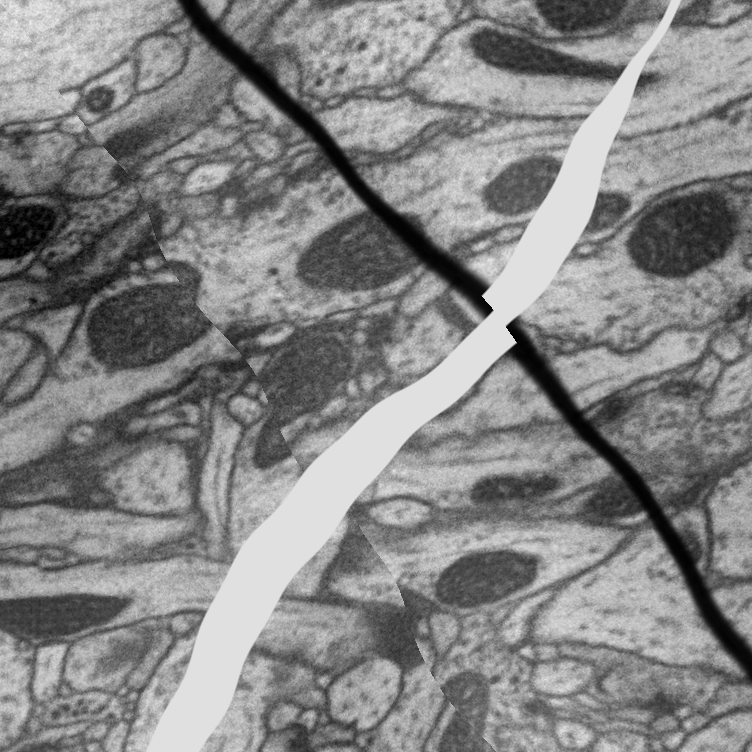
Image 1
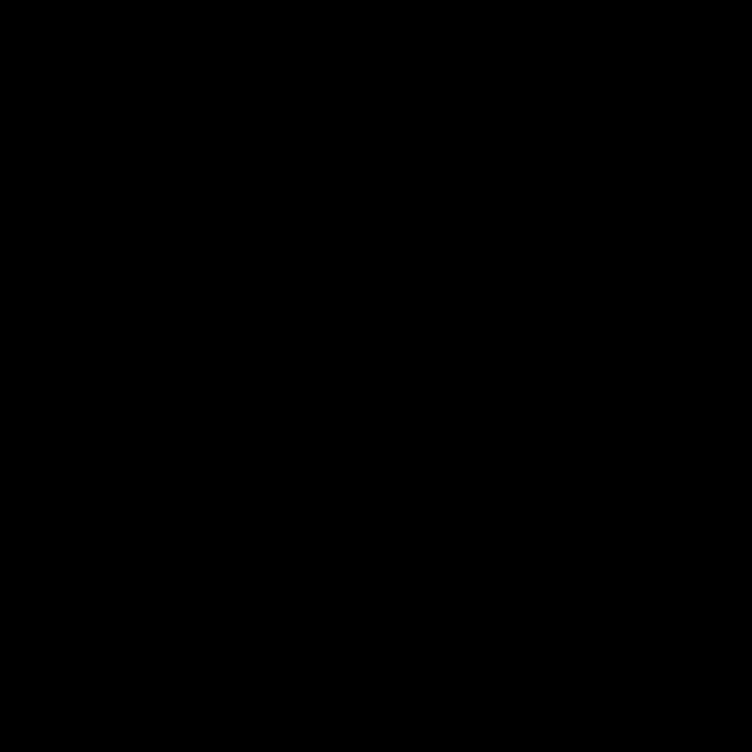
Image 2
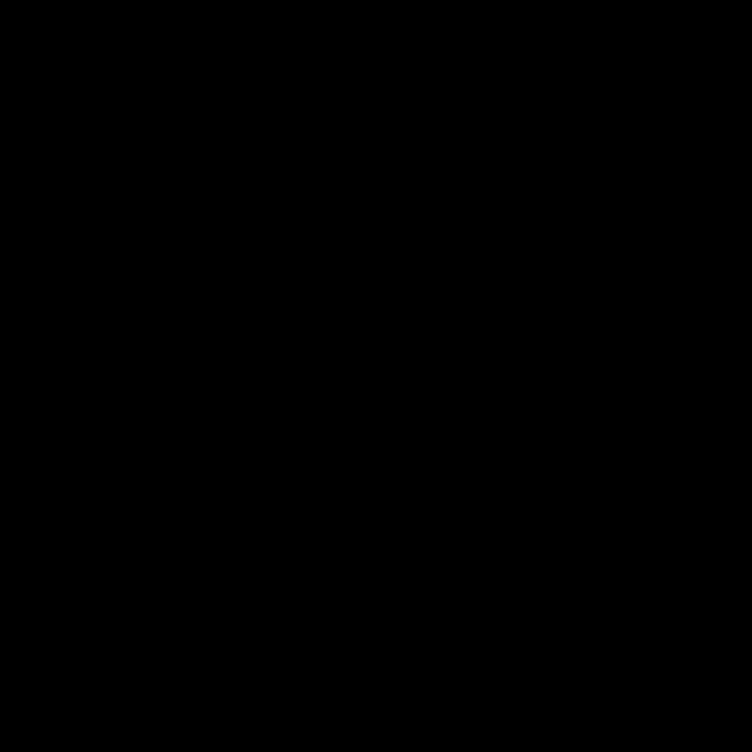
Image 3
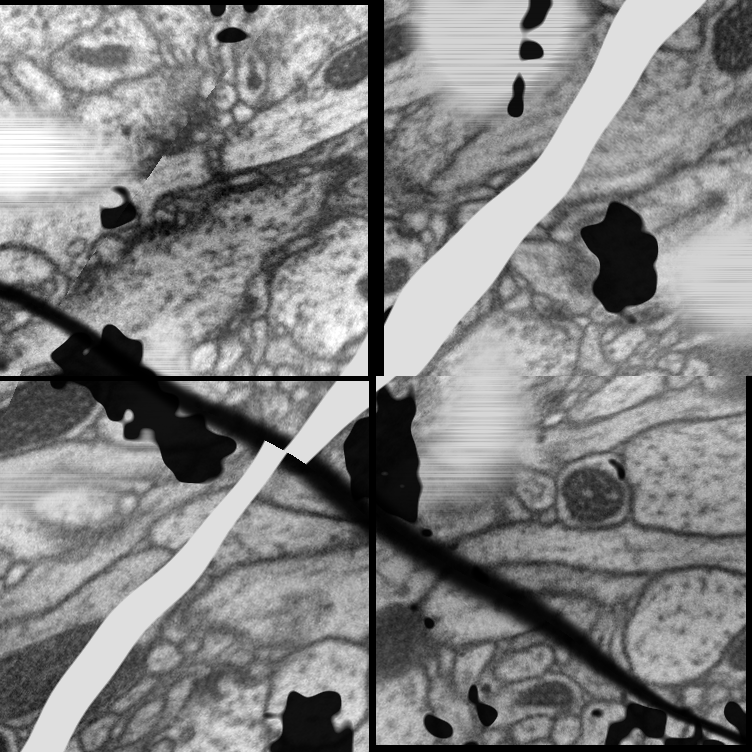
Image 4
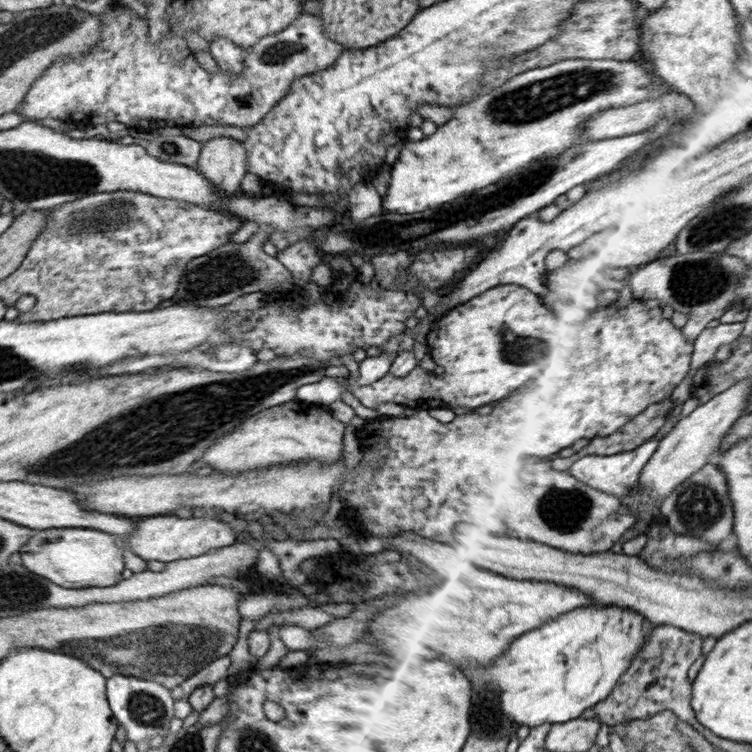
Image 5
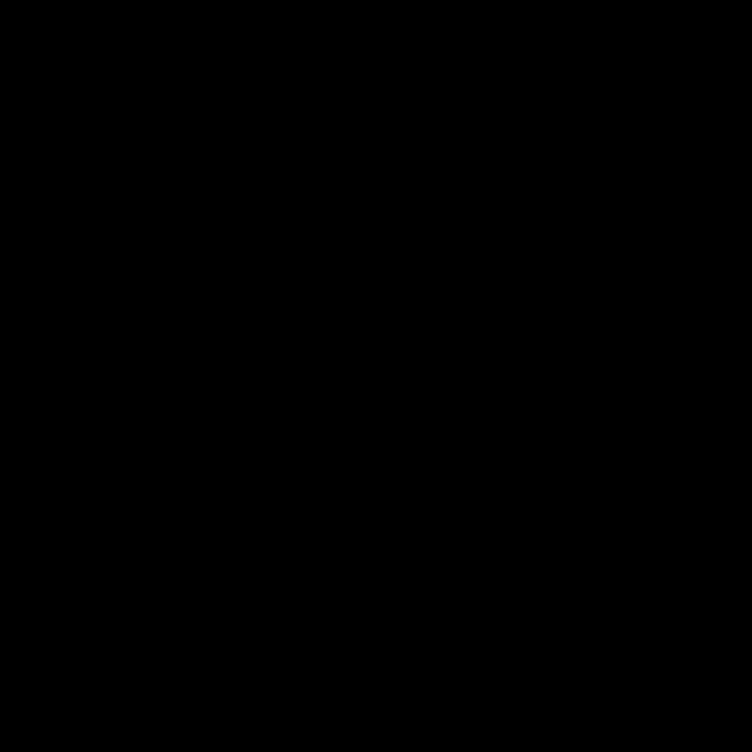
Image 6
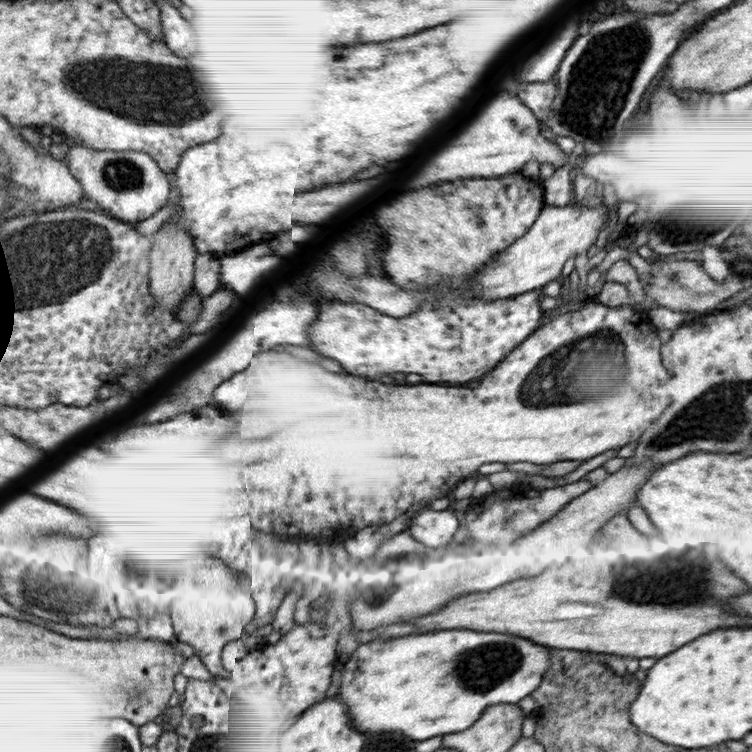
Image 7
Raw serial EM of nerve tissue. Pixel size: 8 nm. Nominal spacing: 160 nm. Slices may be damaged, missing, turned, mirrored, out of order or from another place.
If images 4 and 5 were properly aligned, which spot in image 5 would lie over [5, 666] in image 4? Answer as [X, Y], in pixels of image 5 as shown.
[145, 633]

